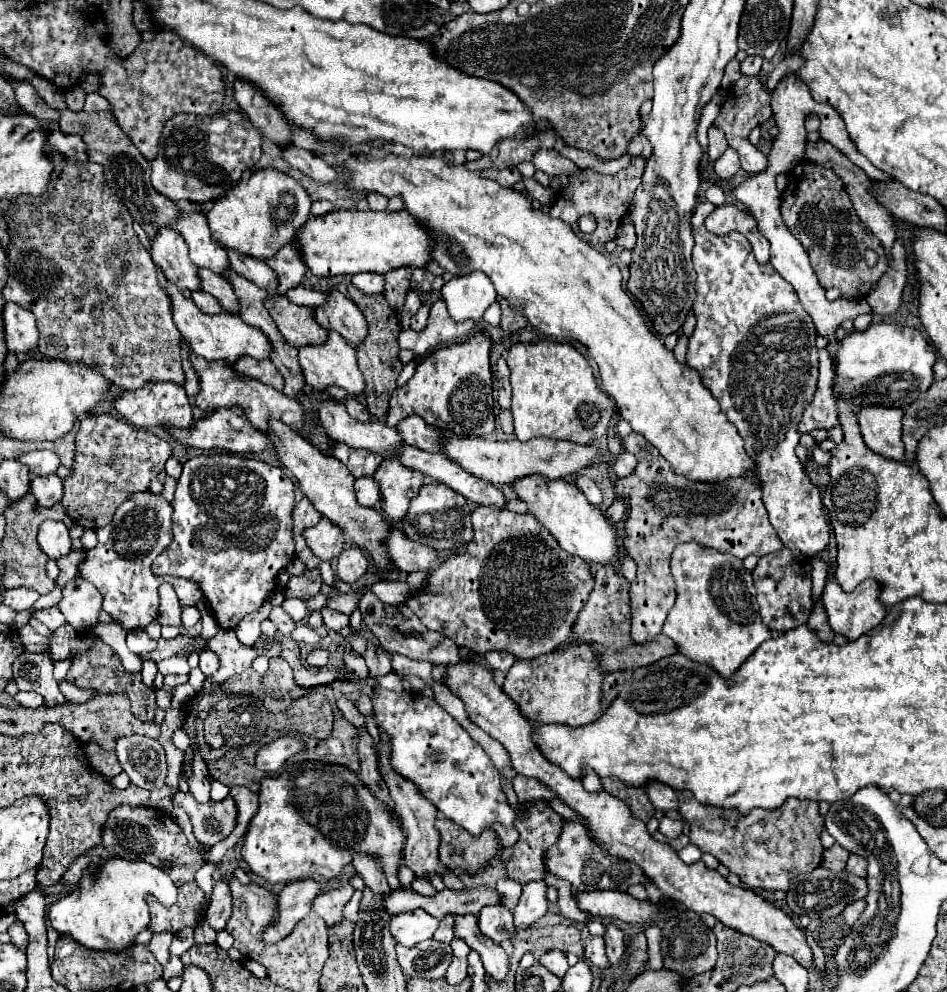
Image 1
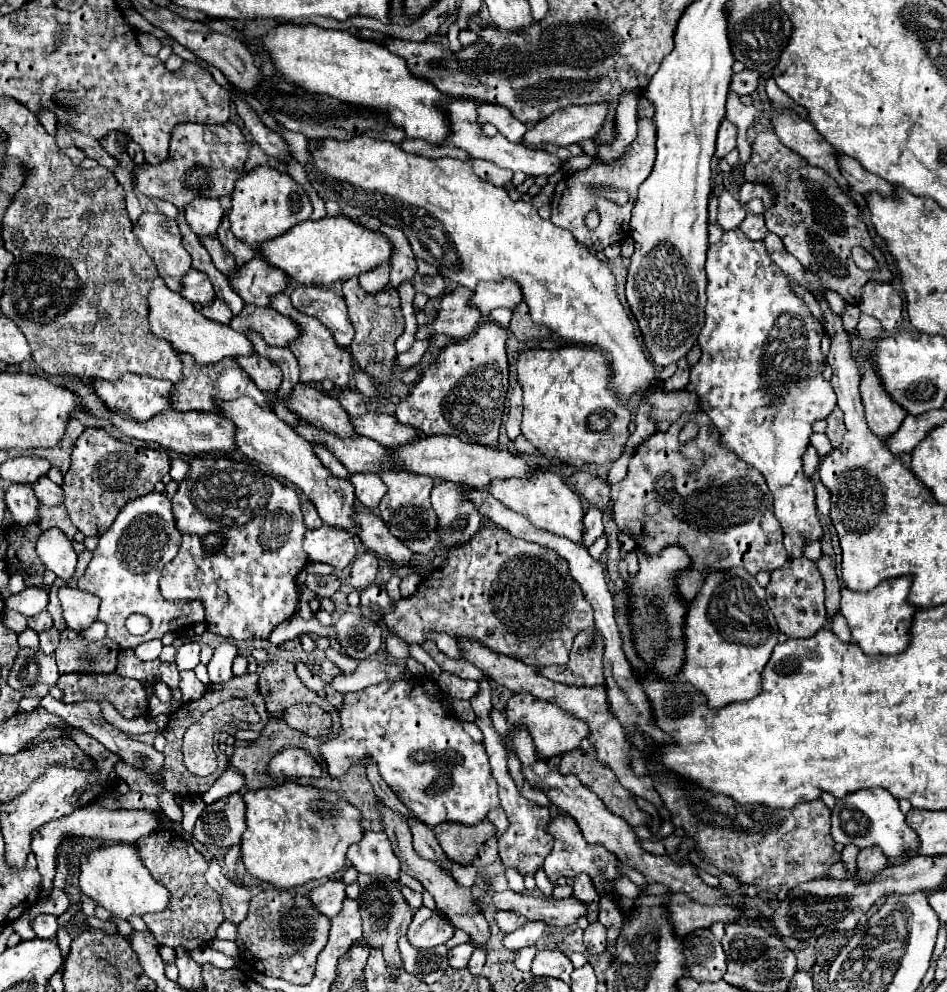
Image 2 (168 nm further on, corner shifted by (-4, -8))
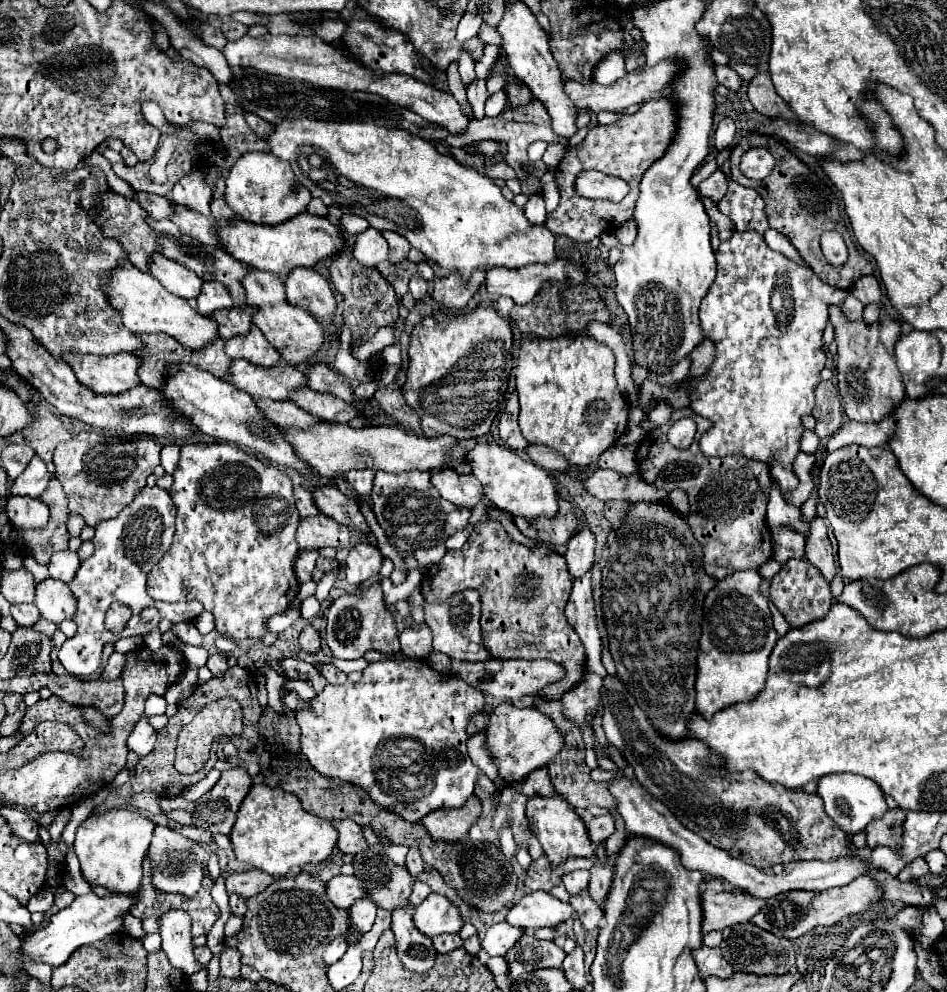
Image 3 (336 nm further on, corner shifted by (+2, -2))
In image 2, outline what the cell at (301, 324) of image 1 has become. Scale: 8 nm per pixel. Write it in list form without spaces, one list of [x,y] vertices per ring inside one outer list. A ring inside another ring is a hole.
[[[245,306],[237,316],[233,316],[229,326],[243,334],[257,332],[269,346],[287,346],[287,342],[299,334],[295,322],[279,312],[273,312],[271,306]]]

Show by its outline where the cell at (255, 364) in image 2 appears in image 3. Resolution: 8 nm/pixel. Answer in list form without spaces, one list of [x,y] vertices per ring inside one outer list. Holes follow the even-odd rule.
[[[253,326],[249,334],[245,336],[235,336],[225,342],[225,354],[229,358],[243,358],[255,366],[275,366],[279,362],[279,352],[271,346],[271,342],[263,336],[263,332]]]

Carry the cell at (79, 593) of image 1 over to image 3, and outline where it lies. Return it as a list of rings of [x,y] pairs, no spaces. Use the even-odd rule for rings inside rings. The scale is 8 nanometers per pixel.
[[[47,578],[37,584],[35,606],[39,608],[39,612],[45,620],[49,620],[53,624],[61,624],[65,620],[73,620],[77,600],[65,582]]]

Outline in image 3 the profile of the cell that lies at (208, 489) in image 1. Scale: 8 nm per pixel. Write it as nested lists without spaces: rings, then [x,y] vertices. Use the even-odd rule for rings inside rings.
[[[201,442],[199,444],[185,444],[181,448],[179,466],[177,466],[173,478],[175,478],[175,482],[173,482],[169,494],[171,494],[171,500],[173,500],[173,504],[177,508],[177,532],[175,532],[171,548],[165,552],[165,556],[159,560],[159,564],[153,566],[153,570],[147,576],[147,592],[149,592],[149,596],[153,600],[163,600],[163,602],[183,602],[183,600],[201,602],[203,608],[215,616],[215,630],[221,636],[227,636],[231,640],[263,638],[269,632],[267,630],[269,618],[279,614],[279,612],[285,612],[291,606],[291,602],[295,600],[297,590],[299,590],[299,580],[295,578],[295,572],[293,572],[293,562],[295,562],[295,558],[299,554],[299,546],[295,542],[295,530],[297,530],[297,524],[299,524],[299,514],[297,514],[297,508],[295,508],[291,478],[283,470],[279,470],[279,468],[275,468],[271,464],[265,464],[259,458],[255,458],[255,456],[235,448],[235,446],[219,444],[219,442],[213,442],[213,444],[201,444]]]

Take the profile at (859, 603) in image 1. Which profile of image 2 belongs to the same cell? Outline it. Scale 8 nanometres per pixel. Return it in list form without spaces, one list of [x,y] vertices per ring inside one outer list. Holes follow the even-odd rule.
[[[901,576],[881,582],[881,586],[873,588],[871,592],[851,592],[847,588],[841,590],[841,614],[847,618],[853,640],[867,654],[899,654],[909,646],[913,616],[917,612],[917,606],[907,600],[911,582],[911,576]]]

